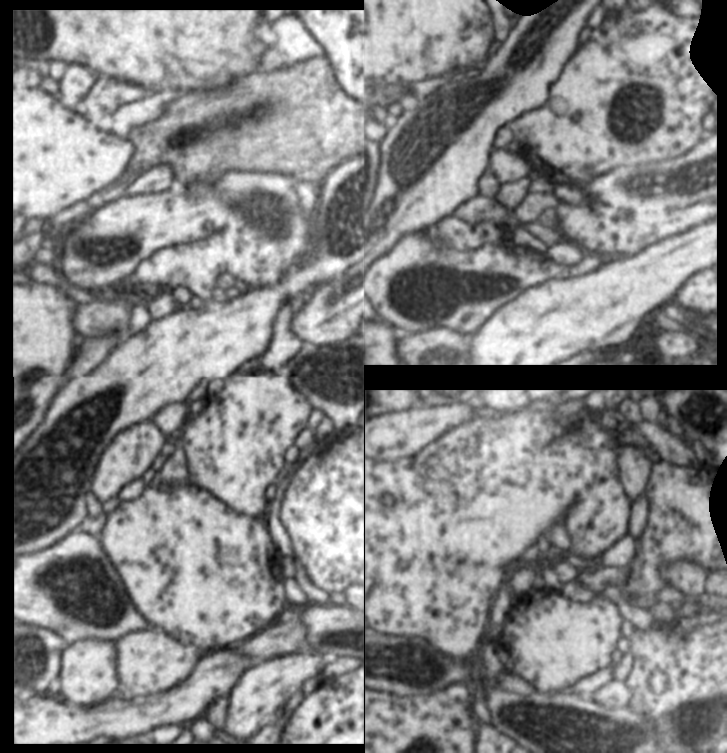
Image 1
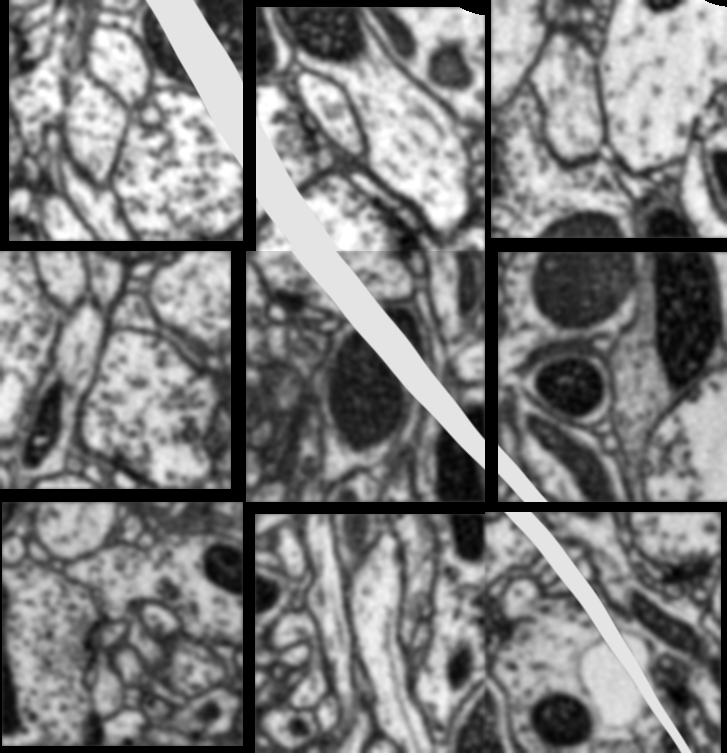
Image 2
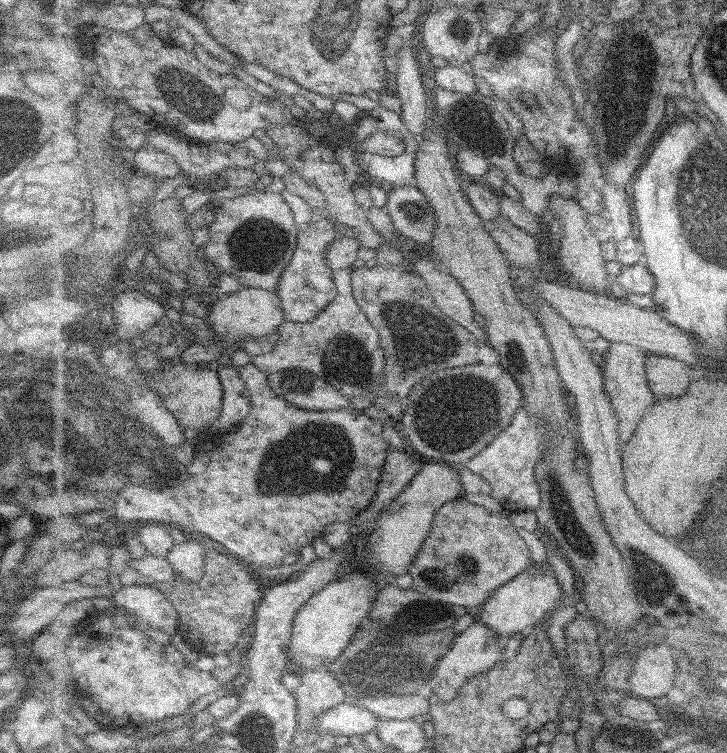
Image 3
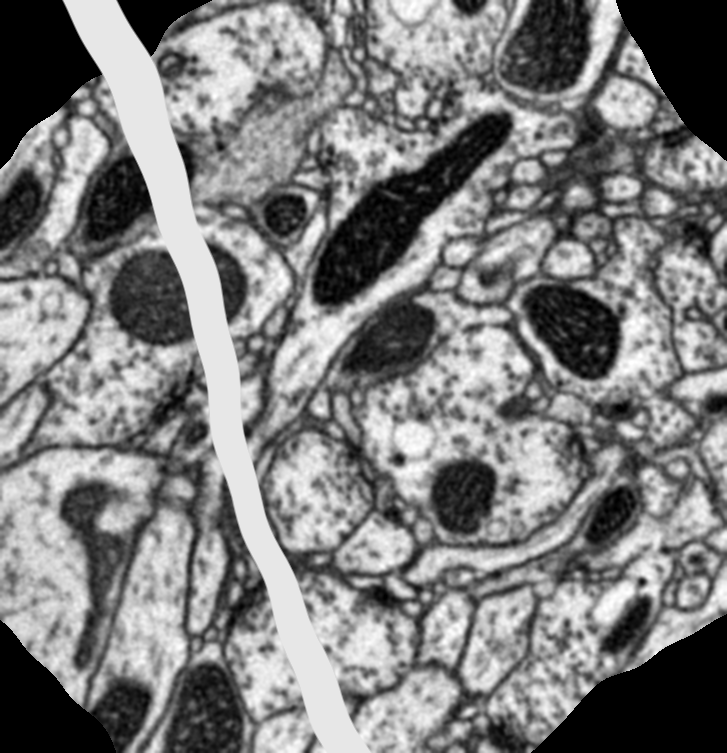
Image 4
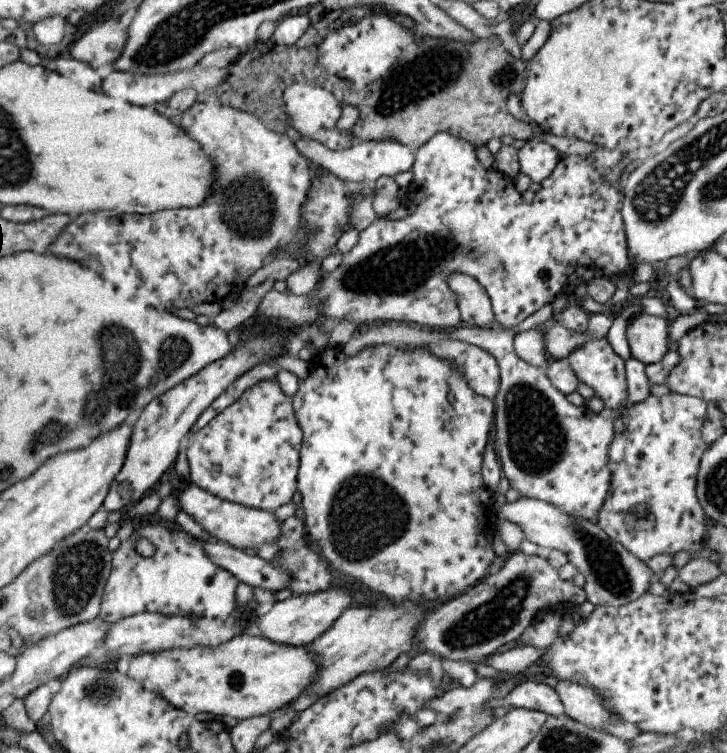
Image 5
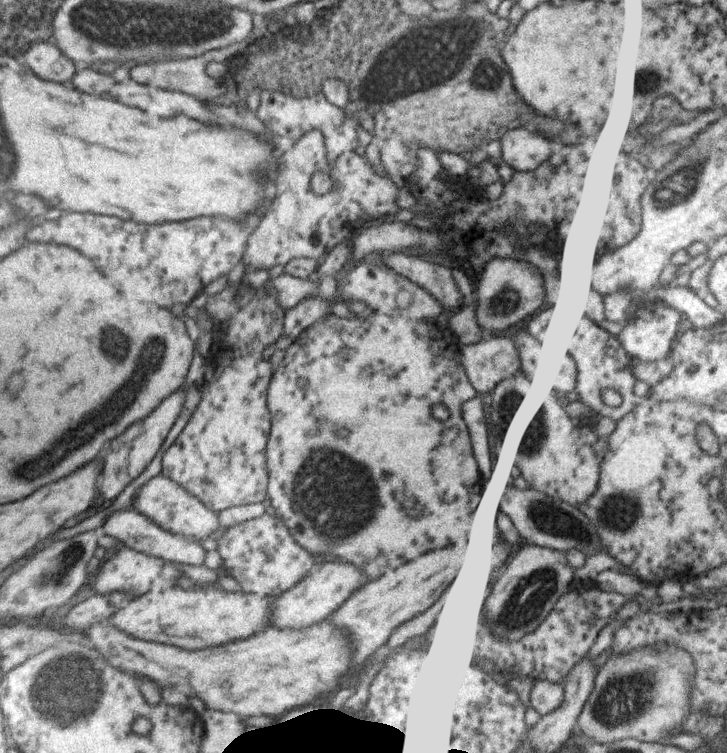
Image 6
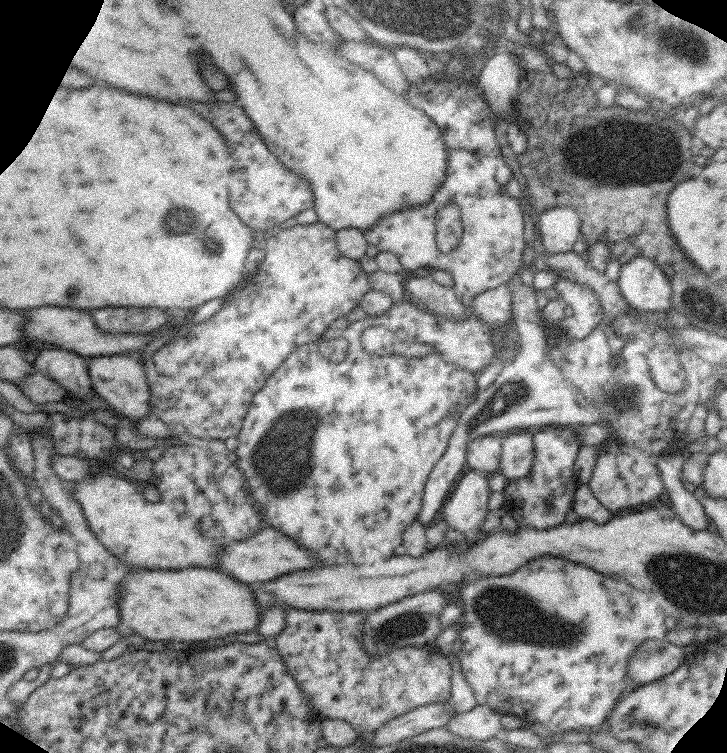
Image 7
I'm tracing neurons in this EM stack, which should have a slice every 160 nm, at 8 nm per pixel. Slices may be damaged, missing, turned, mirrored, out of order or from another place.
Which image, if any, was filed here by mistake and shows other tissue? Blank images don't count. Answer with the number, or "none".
3

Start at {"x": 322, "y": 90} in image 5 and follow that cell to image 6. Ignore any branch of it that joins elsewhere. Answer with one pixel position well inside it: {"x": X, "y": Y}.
{"x": 282, "y": 115}

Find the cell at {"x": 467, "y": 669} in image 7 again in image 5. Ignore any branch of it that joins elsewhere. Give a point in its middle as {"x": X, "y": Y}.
{"x": 651, "y": 509}

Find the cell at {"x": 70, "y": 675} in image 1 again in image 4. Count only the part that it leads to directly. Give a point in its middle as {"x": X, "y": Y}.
{"x": 278, "y": 751}

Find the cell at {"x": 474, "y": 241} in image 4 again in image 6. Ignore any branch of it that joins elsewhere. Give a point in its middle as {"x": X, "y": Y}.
{"x": 437, "y": 281}

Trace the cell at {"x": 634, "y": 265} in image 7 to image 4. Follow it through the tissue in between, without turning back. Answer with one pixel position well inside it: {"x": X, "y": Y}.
{"x": 411, "y": 99}

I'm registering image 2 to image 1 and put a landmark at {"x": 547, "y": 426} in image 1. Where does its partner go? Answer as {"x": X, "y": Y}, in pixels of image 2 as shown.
{"x": 297, "y": 573}

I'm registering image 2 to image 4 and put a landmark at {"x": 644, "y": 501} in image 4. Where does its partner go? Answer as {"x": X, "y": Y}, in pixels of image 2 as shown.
{"x": 67, "y": 482}

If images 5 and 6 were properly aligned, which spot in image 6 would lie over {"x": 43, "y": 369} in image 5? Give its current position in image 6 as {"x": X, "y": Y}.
{"x": 39, "y": 368}

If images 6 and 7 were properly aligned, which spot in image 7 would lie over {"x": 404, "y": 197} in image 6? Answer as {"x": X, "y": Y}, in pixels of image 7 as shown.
{"x": 507, "y": 260}

